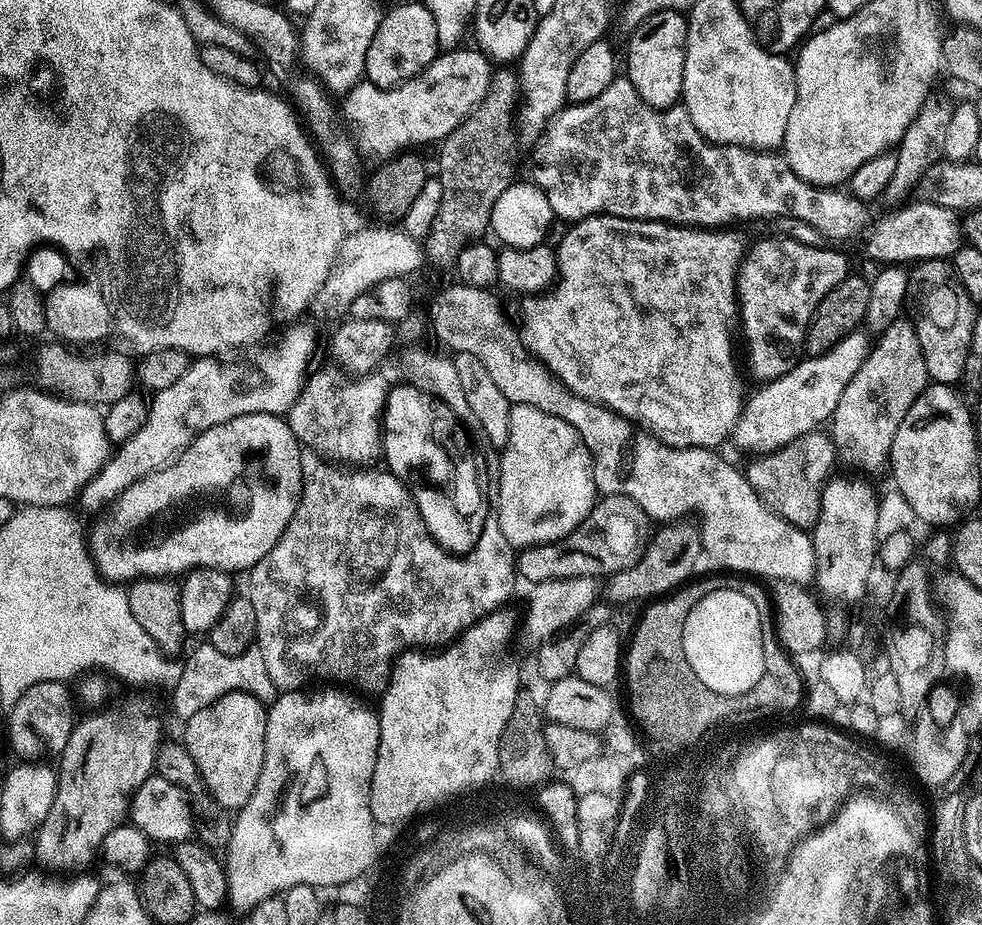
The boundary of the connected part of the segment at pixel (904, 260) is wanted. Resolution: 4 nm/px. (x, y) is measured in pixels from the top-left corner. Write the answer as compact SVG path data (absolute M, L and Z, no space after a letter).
M915 203L888 212L863 229L862 237L868 257L885 265L916 264L925 260L949 259L961 247L962 230L957 213L937 204Z

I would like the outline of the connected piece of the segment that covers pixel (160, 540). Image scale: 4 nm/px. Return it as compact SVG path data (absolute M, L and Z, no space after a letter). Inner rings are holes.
M259 412L258 414L242 414L238 418L230 418L230 422L222 422L206 430L194 443L180 453L178 459L166 468L160 468L152 472L146 478L139 480L120 496L111 509L112 517L105 524L90 532L90 551L92 559L96 561L100 573L105 579L114 582L131 582L140 579L141 576L162 576L176 578L181 574L187 574L194 568L217 568L220 572L236 574L239 568L250 570L258 561L267 554L271 548L282 538L290 518L294 518L294 510L300 501L302 490L302 466L300 465L300 453L302 445L296 439L296 435L290 430L287 419L271 412Z

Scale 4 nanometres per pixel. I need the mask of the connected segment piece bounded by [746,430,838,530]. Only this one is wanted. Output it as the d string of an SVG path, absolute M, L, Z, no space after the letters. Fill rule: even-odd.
M817 430L810 436L777 448L775 452L757 455L753 460L756 461L746 468L746 475L754 490L764 500L764 505L794 526L805 530L815 528L821 485L816 484L815 478L808 471L811 470L812 464L832 464L838 460L831 435L827 431ZM791 464L793 472L788 469Z

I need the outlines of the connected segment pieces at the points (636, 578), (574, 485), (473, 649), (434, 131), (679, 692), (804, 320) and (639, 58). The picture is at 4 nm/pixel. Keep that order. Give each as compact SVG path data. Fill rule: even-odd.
M690 520L671 521L661 525L649 537L647 548L639 561L624 571L613 573L607 579L604 586L607 601L616 605L644 599L654 600L679 589L690 578L688 576L702 556L701 533L699 525L690 523Z
M514 404L510 410L510 434L506 446L499 453L500 456L500 489L496 492L496 508L494 504L494 515L498 518L498 526L502 526L502 534L506 534L506 542L512 545L513 549L523 550L525 548L533 548L536 544L552 544L556 540L560 540L563 536L568 536L573 530L584 521L590 513L598 499L598 493L594 486L594 478L592 477L592 469L586 466L574 466L576 470L570 472L564 466L556 466L554 462L554 450L550 450L550 440L548 440L548 419L551 418L549 412L543 412L537 408L531 408L525 404Z
M505 606L486 614L439 650L405 650L392 661L388 685L379 697L380 741L368 795L368 805L377 825L381 820L400 822L400 816L408 816L426 800L463 787L471 772L483 785L489 783L492 775L497 775L500 739L506 730L506 722L510 722L516 696L522 690L520 664L512 653L516 616L510 609Z
M472 48L441 51L430 66L396 88L379 88L366 78L355 84L343 97L342 116L353 133L360 132L359 147L365 153L389 158L415 149L415 144L443 142L486 98L492 81L493 61Z
M706 578L691 584L646 606L649 607L641 616L630 646L628 648L627 645L624 654L624 680L626 676L630 690L631 717L638 726L639 724L642 726L641 731L646 736L654 734L656 738L662 738L674 744L694 742L706 730L708 724L714 722L714 718L722 714L722 697L714 696L713 693L707 691L707 687L700 684L695 671L690 667L688 644L684 644L684 636L688 636L686 625L691 612L695 611L695 607L706 598L707 594L712 594L719 588L720 582L714 578Z
M778 234L758 241L745 251L740 273L736 276L740 302L738 320L757 381L777 380L798 363L804 338L808 335L808 323L814 310L818 310L818 302L850 275L847 258L829 247L832 246L806 246L785 234Z
M675 8L658 10L637 24L628 35L628 72L626 79L638 90L644 104L651 108L674 108L681 103L684 91L684 43L688 22L683 11Z

